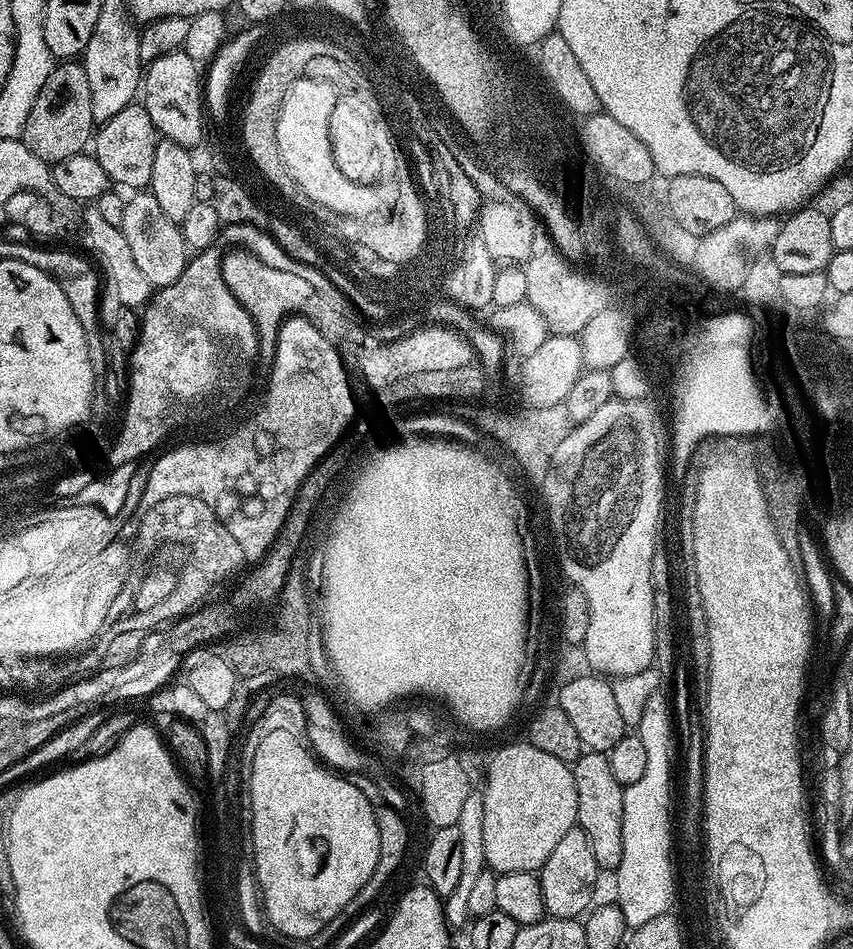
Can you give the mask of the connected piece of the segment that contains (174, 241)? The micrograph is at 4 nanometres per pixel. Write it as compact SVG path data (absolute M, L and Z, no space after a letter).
M151 190L133 191L125 199L120 229L130 246L134 263L138 265L138 270L142 270L146 282L150 282L153 289L165 288L170 286L170 282L178 280L178 274L182 274L188 265L190 253L180 233L179 223L166 218L162 206L158 206L158 198L154 198Z

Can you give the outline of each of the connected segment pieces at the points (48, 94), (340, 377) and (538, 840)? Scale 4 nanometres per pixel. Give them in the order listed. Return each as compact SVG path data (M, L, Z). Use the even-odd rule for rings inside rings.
M60 62L46 78L34 106L30 106L30 116L26 118L22 141L34 155L49 166L62 162L74 154L85 151L94 136L94 121L90 110L90 82L86 70L80 62Z
M299 314L289 315L288 319L280 325L280 333L276 336L274 355L276 355L276 357L272 360L272 377L268 380L268 393L265 394L264 405L257 410L256 416L250 417L237 432L230 433L225 440L216 440L213 444L184 444L181 448L172 448L165 456L158 457L156 465L152 464L151 467L149 467L149 478L145 482L145 492L142 494L141 505L149 506L151 504L156 504L159 500L164 498L179 498L182 495L189 495L190 498L200 499L205 503L208 501L208 496L212 494L212 492L210 492L212 486L218 488L220 484L228 484L228 486L230 486L230 484L232 484L232 486L238 484L238 486L242 486L244 490L232 490L232 492L236 492L236 496L240 496L240 508L246 508L246 520L256 520L256 518L262 518L262 516L266 514L266 500L268 500L266 496L268 496L268 494L280 494L280 492L284 492L284 488L286 488L286 496L295 500L296 491L302 486L302 482L307 478L310 469L336 445L337 440L348 431L350 425L357 419L356 396L352 393L351 382L348 381L348 376L350 377L349 369L346 367L344 359L340 357L340 352L336 349L335 344L327 340L305 316ZM236 474L248 474L248 476L254 476L254 478L248 478L248 476L246 476L246 478L242 480L242 478L236 478ZM274 478L284 478L284 480L286 480L284 488L280 488L280 484L274 486Z
M527 742L508 744L492 756L488 764L488 781L482 785L484 794L484 814L482 816L482 834L486 841L486 865L491 871L535 872L550 858L554 846L558 846L566 830L577 827L576 811L578 794L574 790L574 778L571 767L558 758L538 750L538 746Z

